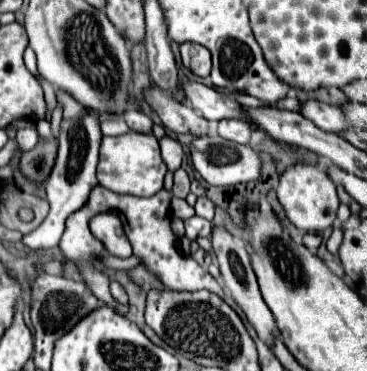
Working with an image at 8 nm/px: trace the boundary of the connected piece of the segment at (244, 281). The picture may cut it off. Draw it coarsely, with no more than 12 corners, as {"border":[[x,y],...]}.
{"border":[[224,226],[210,240],[222,288],[272,346],[278,328],[246,248]]}

